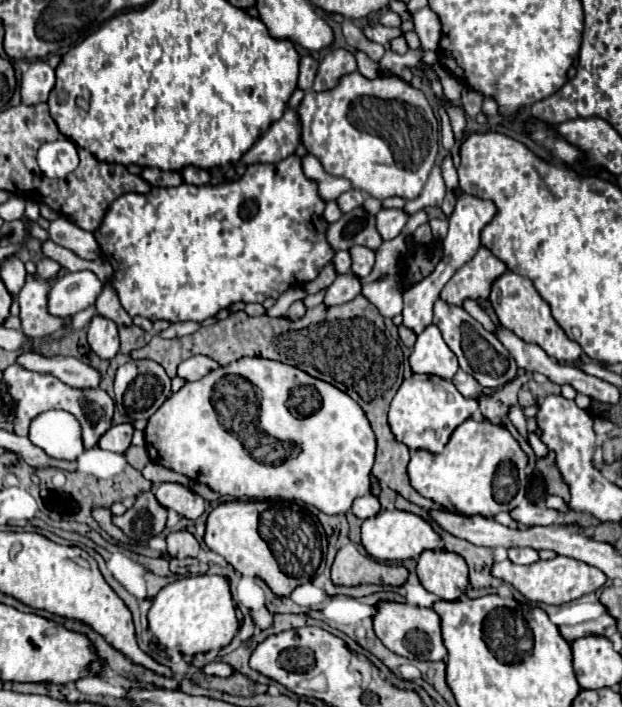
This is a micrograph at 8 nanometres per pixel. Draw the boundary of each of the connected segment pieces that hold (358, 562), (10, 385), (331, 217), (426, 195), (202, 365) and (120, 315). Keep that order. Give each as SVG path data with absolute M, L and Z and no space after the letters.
M353 543L339 549L331 567L331 581L335 585L357 587L365 583L399 587L407 581L407 569L403 565L377 563L365 557Z
M9 365L3 371L1 383L3 383L3 391L7 391L13 401L9 405L7 415L13 417L11 423L13 423L15 435L29 435L31 421L39 413L51 411L51 409L63 409L77 417L77 421L81 423L81 439L83 439L85 451L93 449L97 445L97 441L101 439L101 435L111 427L111 417L113 417L115 405L113 405L113 399L103 389L75 389L75 387L61 383L59 379L53 379L53 375L37 375L33 371L25 371L23 367L17 367L17 365Z
M333 200L326 204L323 217L326 219L326 221L329 224L332 224L339 220L342 216L341 211L339 211L339 208L337 207L337 201Z
M435 165L431 175L429 175L429 179L427 179L427 183L425 183L425 187L423 187L423 193L417 199L407 201L403 205L403 211L407 215L415 215L423 207L441 205L443 197L445 197L445 181L443 181L443 175L441 175L441 167Z
M195 355L195 357L189 357L187 361L183 361L179 365L177 375L183 377L183 379L187 379L187 381L199 381L201 377L205 377L209 371L213 371L217 367L219 365L213 359L209 359L205 355Z
M105 283L105 291L101 291L101 295L97 297L95 307L97 307L97 313L99 313L101 317L115 321L119 327L121 327L121 325L123 325L123 327L133 325L129 313L121 307L121 303L119 303L119 299L117 299L117 295L115 295L115 291L113 291L113 287L111 287L109 283Z

